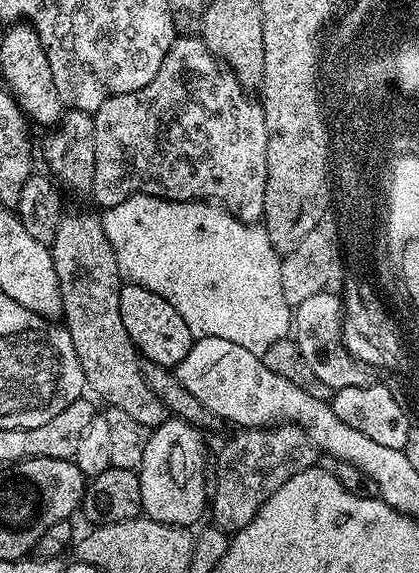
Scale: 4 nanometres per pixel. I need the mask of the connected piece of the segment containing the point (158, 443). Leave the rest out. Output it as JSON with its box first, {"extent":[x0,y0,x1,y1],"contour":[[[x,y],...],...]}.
{"extent":[136,419,208,527],"contour":[[[168,419],[163,425],[153,430],[148,439],[148,447],[144,447],[142,466],[136,470],[140,479],[140,499],[142,513],[165,525],[194,527],[208,509],[208,465],[206,469],[206,445],[202,442],[203,434],[189,425],[187,421]]]}

